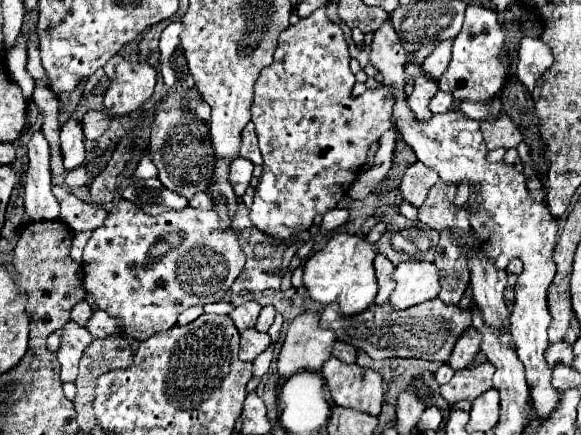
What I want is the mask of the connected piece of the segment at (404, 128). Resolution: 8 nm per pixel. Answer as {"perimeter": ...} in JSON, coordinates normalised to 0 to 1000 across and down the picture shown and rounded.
{"perimeter":[[[666,41],[652,69],[642,78],[639,97],[639,147],[659,170],[659,198],[680,198],[680,253],[676,271],[683,280],[683,299],[694,322],[711,340],[718,368],[752,391],[762,418],[793,428],[797,414],[807,423],[807,460],[800,464],[800,483],[807,492],[811,529],[821,547],[824,575],[838,584],[838,593],[855,611],[869,616],[876,593],[893,593],[900,602],[904,630],[893,630],[886,657],[886,703],[876,726],[876,763],[883,791],[890,800],[893,828],[907,851],[907,883],[914,892],[914,915],[924,952],[941,961],[962,920],[962,897],[948,887],[948,846],[938,837],[935,809],[941,805],[941,754],[948,740],[941,713],[941,662],[955,634],[952,607],[952,570],[962,529],[962,506],[945,487],[938,464],[921,464],[907,432],[907,409],[883,377],[869,377],[866,368],[849,377],[838,368],[838,331],[831,326],[831,308],[824,299],[824,280],[804,271],[790,253],[776,253],[766,262],[749,262],[738,280],[718,280],[711,257],[697,234],[697,129],[687,83],[680,78],[673,46]]]}

